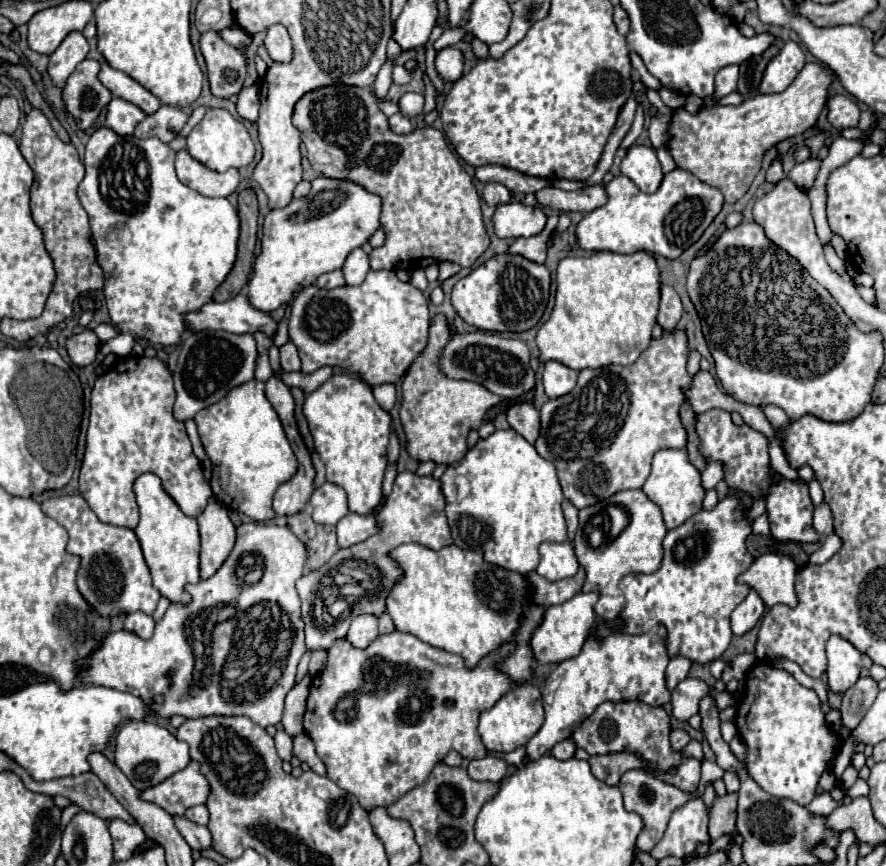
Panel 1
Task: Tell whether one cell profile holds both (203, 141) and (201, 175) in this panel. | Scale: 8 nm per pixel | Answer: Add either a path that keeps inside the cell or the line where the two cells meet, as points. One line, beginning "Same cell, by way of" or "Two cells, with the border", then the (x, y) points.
Two cells, with the border (186, 149), (193, 158), (202, 162), (212, 171), (221, 173), (226, 172), (229, 168), (239, 170)

